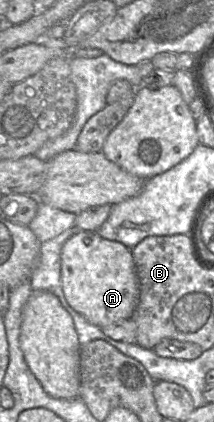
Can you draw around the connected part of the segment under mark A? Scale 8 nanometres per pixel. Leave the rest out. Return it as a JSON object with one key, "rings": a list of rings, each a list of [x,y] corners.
{"rings":[[[81,230],[68,238],[61,249],[61,282],[62,290],[68,304],[80,315],[82,315],[89,323],[98,327],[103,327],[112,324],[113,322],[120,319],[130,319],[133,316],[135,308],[139,299],[139,281],[136,273],[135,263],[131,253],[131,249],[126,247],[124,244],[108,240],[97,234],[95,231]]]}

